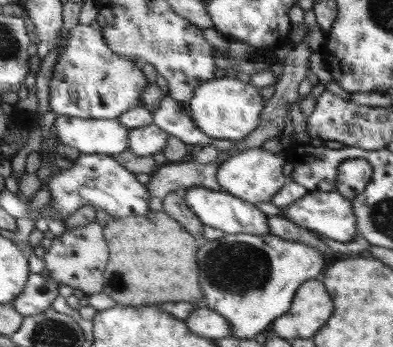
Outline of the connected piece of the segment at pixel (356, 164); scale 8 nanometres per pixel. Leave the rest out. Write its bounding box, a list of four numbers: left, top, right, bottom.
[335,158,372,199]

